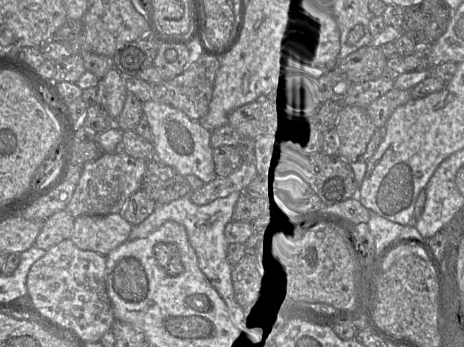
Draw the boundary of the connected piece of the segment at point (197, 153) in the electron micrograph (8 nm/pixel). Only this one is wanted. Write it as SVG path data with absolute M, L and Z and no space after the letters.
M147 101L142 104L143 116L149 123L155 158L172 168L182 176L194 175L204 184L210 183L217 176L210 145L211 131L199 121L192 120L181 110L168 104Z

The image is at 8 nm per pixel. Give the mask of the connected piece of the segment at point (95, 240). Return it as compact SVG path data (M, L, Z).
M122 213L78 216L69 239L81 250L107 256L128 239L132 227Z

